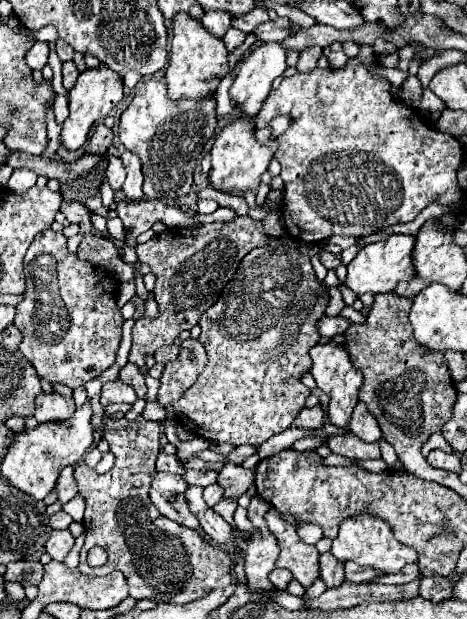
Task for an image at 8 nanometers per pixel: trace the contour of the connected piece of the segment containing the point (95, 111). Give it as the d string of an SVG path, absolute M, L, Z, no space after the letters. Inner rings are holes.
M88 68L84 70L78 80L76 86L70 90L70 116L64 120L62 124L62 134L60 134L60 144L66 150L78 150L84 146L90 126L96 120L104 120L108 116L108 112L122 100L122 76L112 72L110 68Z

